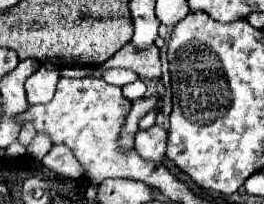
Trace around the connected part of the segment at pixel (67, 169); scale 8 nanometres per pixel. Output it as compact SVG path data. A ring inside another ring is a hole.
M55 144L47 154L45 158L41 160L43 166L47 166L49 170L53 170L55 174L61 174L61 176L67 176L67 178L81 178L83 176L83 168L81 164L77 162L77 158L73 156L73 152L63 146L63 144Z

